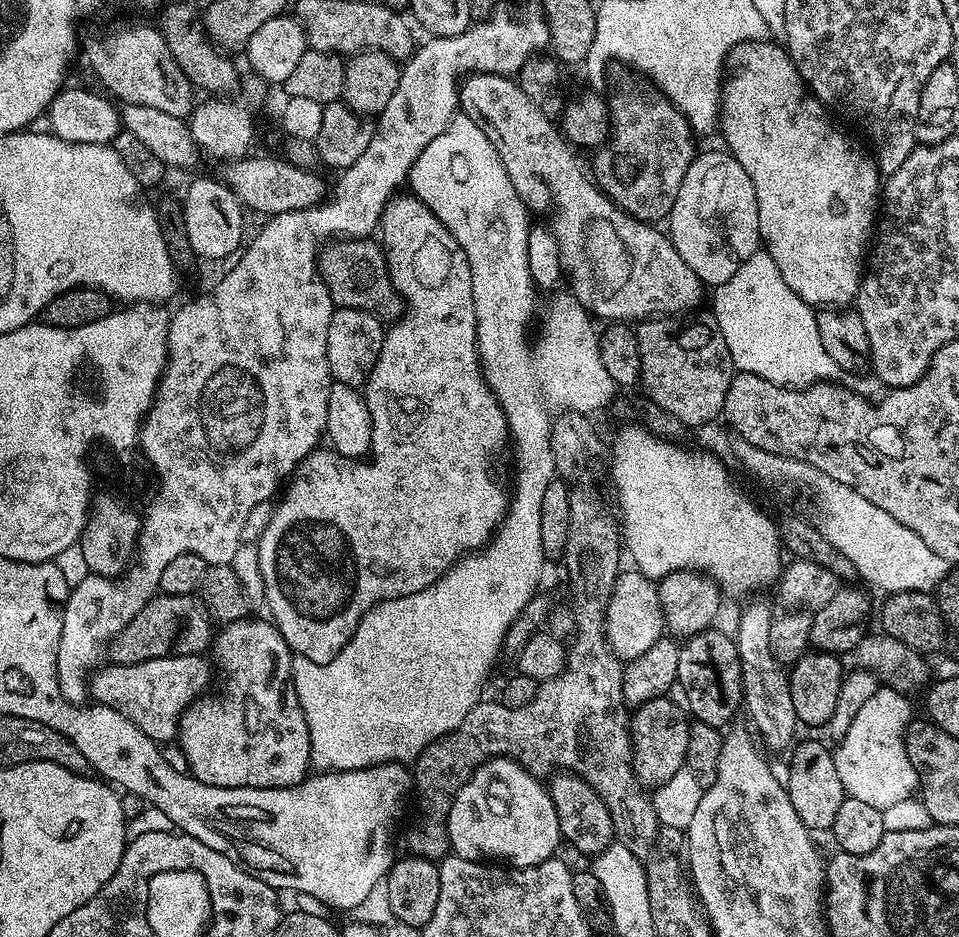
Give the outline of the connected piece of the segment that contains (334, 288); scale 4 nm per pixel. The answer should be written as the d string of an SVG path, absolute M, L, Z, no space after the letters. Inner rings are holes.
M340 238L337 244L321 251L318 256L318 271L326 290L336 308L357 308L372 312L384 322L400 319L406 305L394 290L388 273L386 253L372 238Z

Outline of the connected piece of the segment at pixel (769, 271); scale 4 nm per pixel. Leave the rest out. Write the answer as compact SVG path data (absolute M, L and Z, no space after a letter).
M763 250L756 251L746 258L742 266L726 282L715 285L712 296L712 312L714 322L722 330L722 338L726 338L726 346L732 355L732 363L741 372L749 372L758 378L769 380L782 388L803 390L810 384L828 382L837 375L838 369L834 358L826 354L826 346L822 346L822 338L818 334L816 312L802 297L794 294L790 286L782 278L782 270L774 263L774 258Z

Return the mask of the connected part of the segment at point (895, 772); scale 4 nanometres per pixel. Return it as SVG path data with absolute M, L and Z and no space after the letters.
M880 686L877 692L860 710L854 722L850 724L843 740L839 741L834 755L838 766L838 778L842 778L842 786L848 796L858 798L858 802L867 802L868 805L878 809L888 808L896 802L910 799L918 788L916 771L906 754L904 734L909 724L913 723L912 704L903 696L903 691L895 692L895 687Z

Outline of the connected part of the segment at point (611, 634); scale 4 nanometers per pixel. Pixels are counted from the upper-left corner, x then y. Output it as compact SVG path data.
M621 571L616 579L616 589L613 590L604 611L604 640L612 653L621 662L633 660L646 654L646 650L650 650L650 646L654 646L654 642L658 642L665 632L664 615L658 602L656 584L638 571Z

